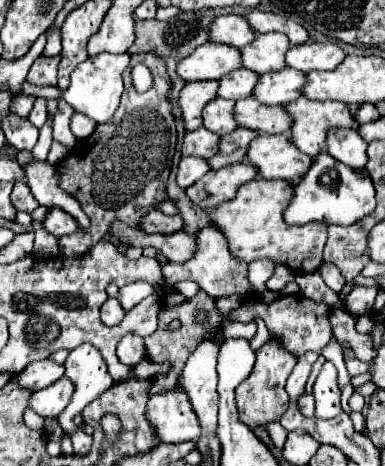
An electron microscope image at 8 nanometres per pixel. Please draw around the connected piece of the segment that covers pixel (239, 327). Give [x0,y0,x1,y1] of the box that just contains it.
[220,320,256,340]

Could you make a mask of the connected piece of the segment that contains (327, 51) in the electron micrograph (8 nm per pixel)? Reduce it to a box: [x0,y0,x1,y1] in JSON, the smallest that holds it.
[286,42,346,72]

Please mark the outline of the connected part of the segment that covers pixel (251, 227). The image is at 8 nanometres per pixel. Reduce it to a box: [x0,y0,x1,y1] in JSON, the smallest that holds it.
[208,178,326,272]

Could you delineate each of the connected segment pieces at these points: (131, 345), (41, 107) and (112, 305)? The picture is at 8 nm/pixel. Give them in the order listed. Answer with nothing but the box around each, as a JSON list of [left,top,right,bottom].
[[118,334,146,364],[28,98,46,128],[100,298,124,326]]

